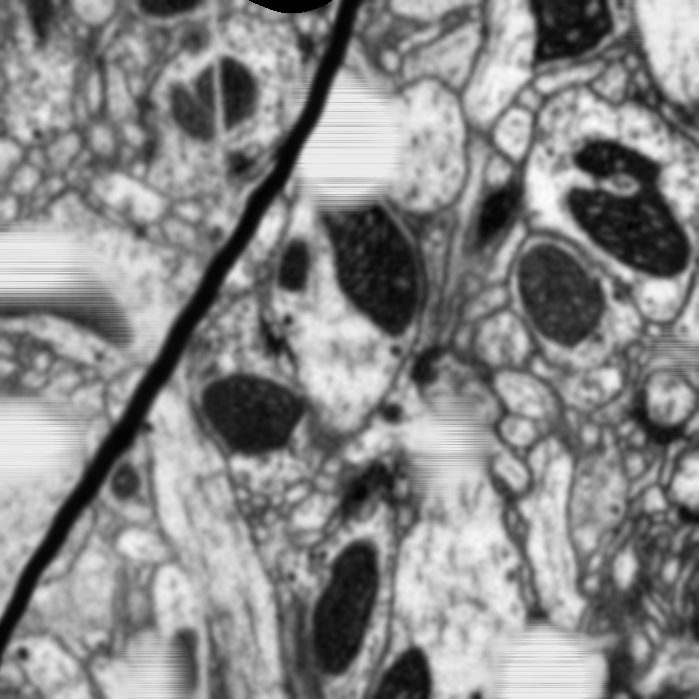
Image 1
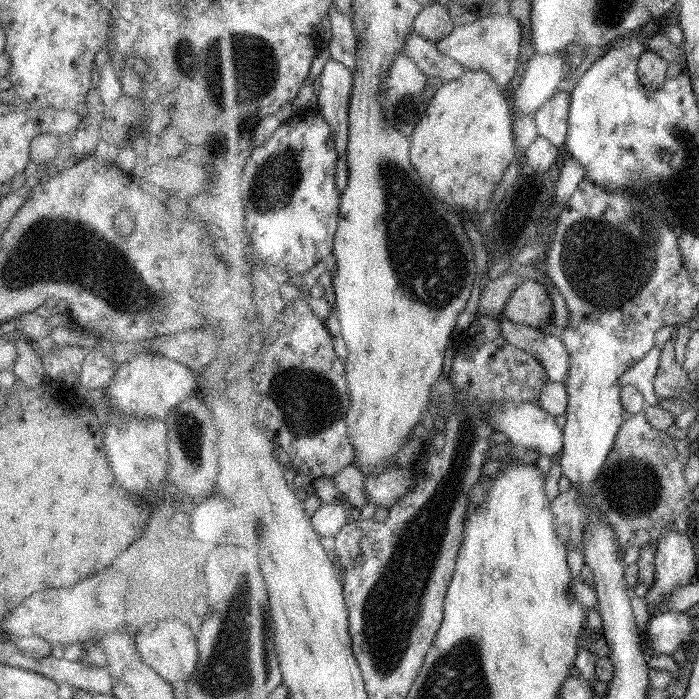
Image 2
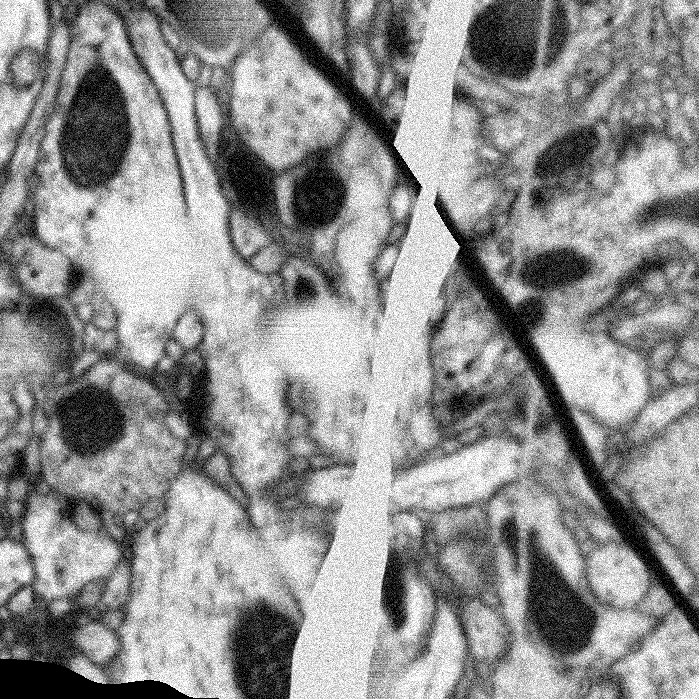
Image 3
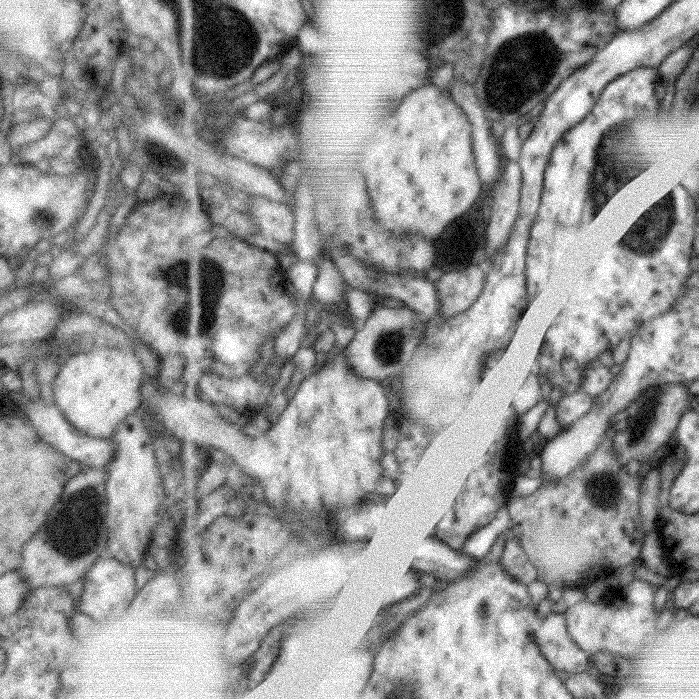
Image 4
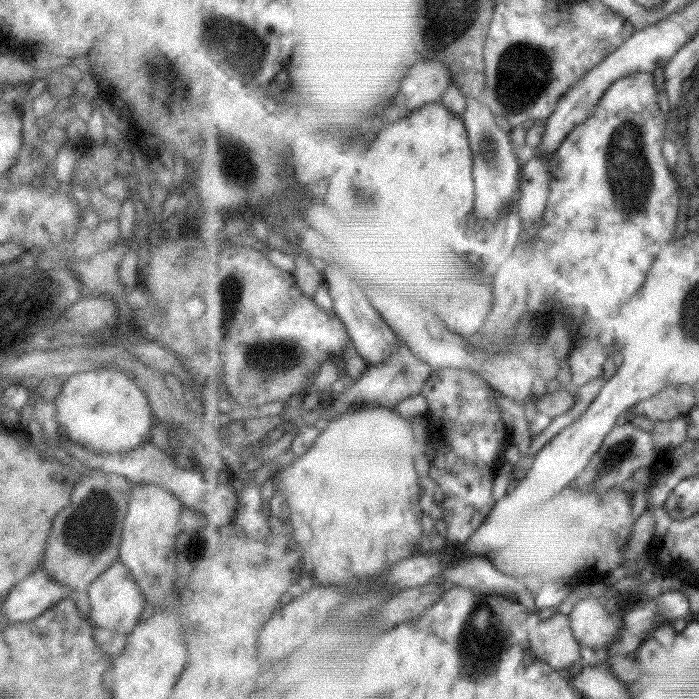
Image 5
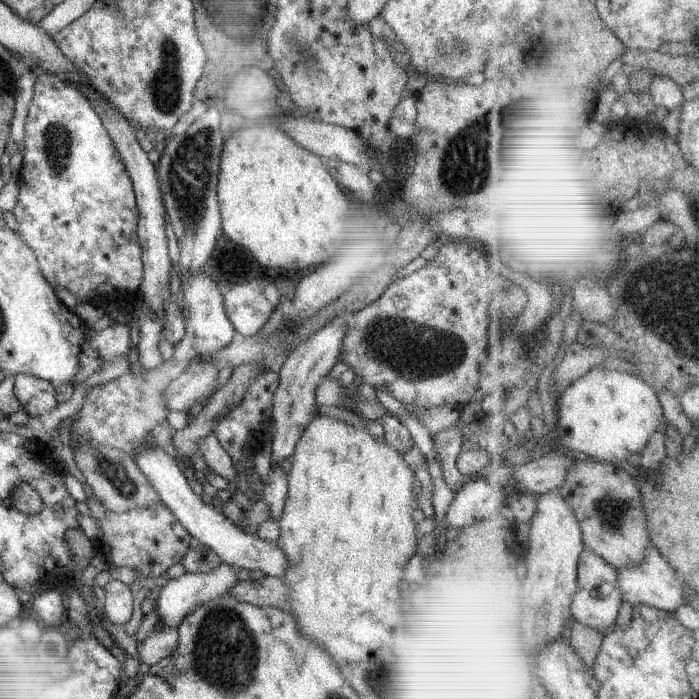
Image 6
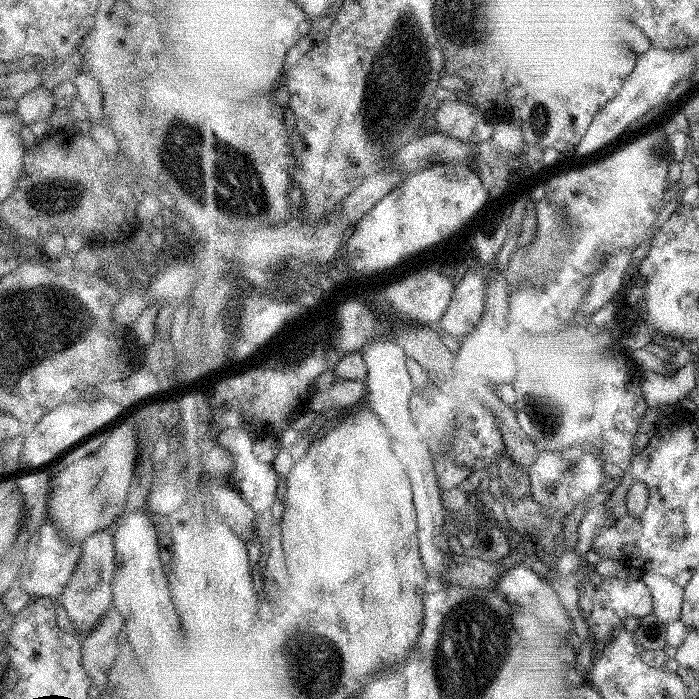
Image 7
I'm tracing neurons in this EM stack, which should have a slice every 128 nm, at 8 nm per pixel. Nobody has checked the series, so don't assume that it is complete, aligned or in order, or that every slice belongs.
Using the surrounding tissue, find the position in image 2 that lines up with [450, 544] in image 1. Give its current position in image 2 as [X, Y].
[500, 512]

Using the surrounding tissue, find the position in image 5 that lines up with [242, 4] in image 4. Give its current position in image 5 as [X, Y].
[252, 13]

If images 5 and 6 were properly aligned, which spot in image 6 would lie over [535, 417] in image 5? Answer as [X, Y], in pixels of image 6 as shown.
[171, 412]

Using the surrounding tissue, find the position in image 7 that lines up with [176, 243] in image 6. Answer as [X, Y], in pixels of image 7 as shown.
[505, 227]

